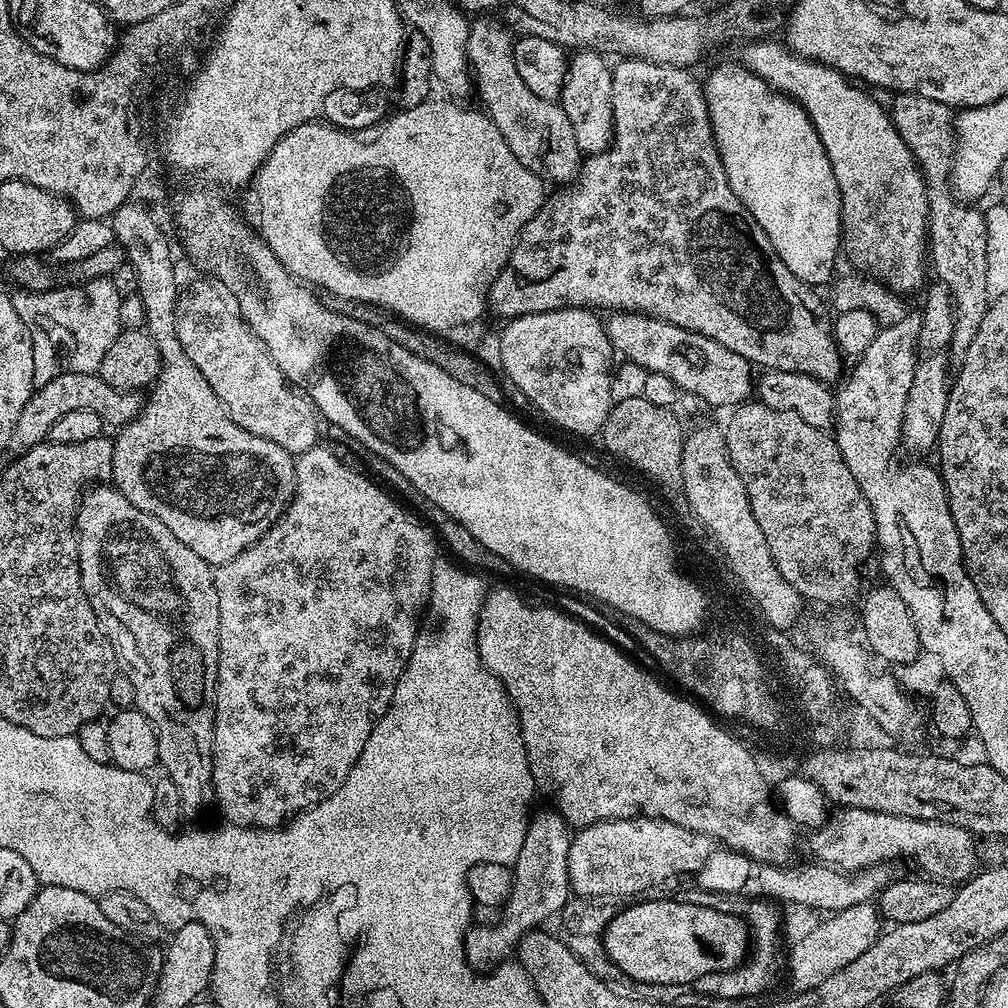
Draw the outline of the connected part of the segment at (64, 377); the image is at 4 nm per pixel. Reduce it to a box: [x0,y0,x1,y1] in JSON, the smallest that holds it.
[7,372,145,454]

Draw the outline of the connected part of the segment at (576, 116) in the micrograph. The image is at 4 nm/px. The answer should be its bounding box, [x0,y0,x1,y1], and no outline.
[560,50,612,154]

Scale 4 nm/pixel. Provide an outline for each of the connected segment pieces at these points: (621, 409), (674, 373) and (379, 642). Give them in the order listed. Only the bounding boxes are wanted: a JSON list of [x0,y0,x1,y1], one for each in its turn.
[[602,394,685,492],[606,312,754,410],[212,446,438,828]]

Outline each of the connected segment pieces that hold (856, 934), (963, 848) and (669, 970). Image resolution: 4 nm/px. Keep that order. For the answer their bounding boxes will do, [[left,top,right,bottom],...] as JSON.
[[786,903,882,992],[808,807,978,882],[604,898,750,986]]

